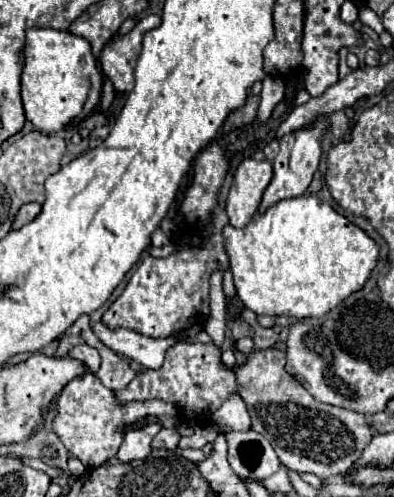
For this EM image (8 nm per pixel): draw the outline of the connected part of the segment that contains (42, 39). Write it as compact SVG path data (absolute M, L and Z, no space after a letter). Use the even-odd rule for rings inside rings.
M29 29L27 43L24 45L24 63L21 74L21 97L27 119L41 133L57 133L71 119L75 119L89 95L95 101L95 107L101 99L103 75L97 67L89 41L83 37L71 35L69 31L55 29ZM93 89L93 93L91 93Z

